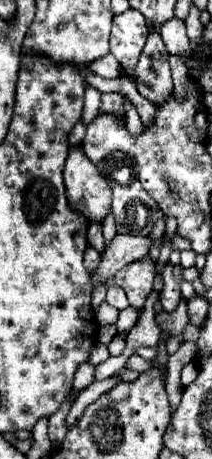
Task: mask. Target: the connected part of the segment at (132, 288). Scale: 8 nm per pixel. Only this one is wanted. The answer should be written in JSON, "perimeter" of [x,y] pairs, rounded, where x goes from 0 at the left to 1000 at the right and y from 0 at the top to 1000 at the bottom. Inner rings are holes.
{"perimeter":[[[679,560],[660,569],[623,569],[594,582],[575,582],[547,595],[538,617],[594,634],[623,669],[670,673],[698,638],[717,634],[726,599],[736,599],[736,573],[708,560]]]}

